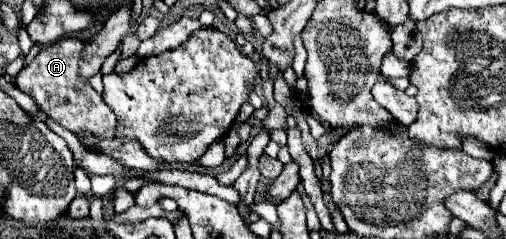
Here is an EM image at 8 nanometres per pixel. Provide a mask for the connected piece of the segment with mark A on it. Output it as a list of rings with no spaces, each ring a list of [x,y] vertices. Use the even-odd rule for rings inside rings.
[[[62,38],[54,44],[42,46],[32,64],[16,76],[16,86],[36,102],[40,112],[48,114],[54,122],[80,138],[84,132],[92,132],[96,138],[114,138],[114,112],[104,104],[100,94],[94,94],[90,84],[82,84],[82,80],[78,80],[78,56],[82,54],[82,44],[82,40]]]

